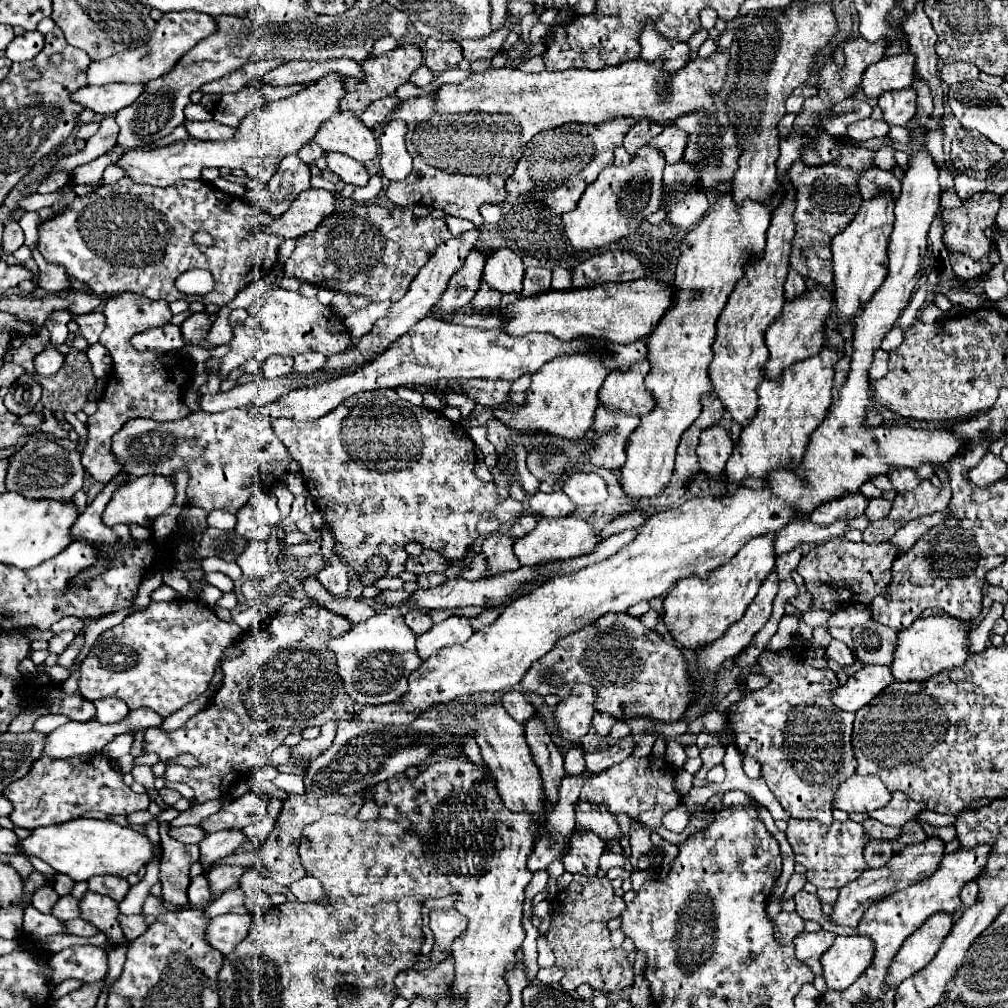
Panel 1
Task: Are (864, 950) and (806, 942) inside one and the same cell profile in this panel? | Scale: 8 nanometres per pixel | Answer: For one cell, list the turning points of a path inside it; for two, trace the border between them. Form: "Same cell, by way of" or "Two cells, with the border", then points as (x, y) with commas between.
Two cells, with the border (822, 975), (823, 966), (821, 965), (821, 957), (831, 948), (831, 945), (833, 945), (833, 943), (835, 942), (836, 935)

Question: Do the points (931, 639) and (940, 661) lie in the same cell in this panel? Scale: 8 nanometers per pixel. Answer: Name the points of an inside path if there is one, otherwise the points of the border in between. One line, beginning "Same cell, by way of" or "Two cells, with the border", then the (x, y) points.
Same cell, by way of (935, 650)

